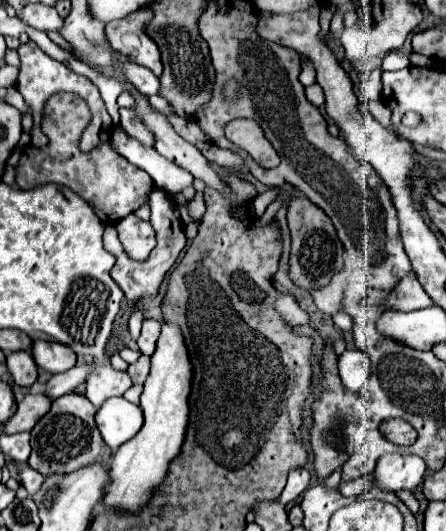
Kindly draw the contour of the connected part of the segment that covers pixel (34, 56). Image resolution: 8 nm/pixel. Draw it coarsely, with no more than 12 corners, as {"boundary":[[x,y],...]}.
{"boundary":[[34,42],[20,44],[16,88],[40,132],[44,102],[74,88],[92,110],[80,150],[100,144],[104,100],[86,76],[50,58]]}

